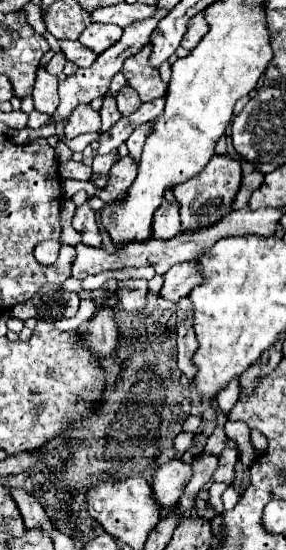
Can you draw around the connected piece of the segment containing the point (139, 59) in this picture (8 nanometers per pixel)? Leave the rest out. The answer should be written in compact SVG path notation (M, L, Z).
M146 45L138 55L126 59L122 73L128 81L128 85L140 95L142 103L152 101L156 97L164 97L168 83L160 79L160 71L148 63L152 53L152 45Z

